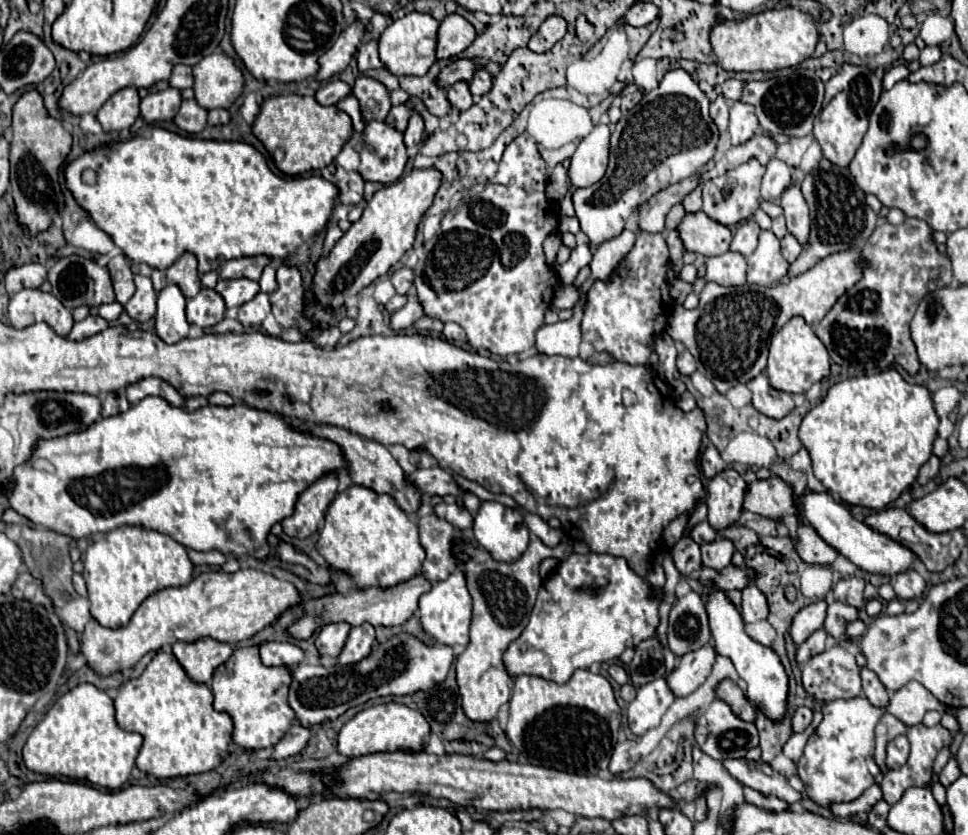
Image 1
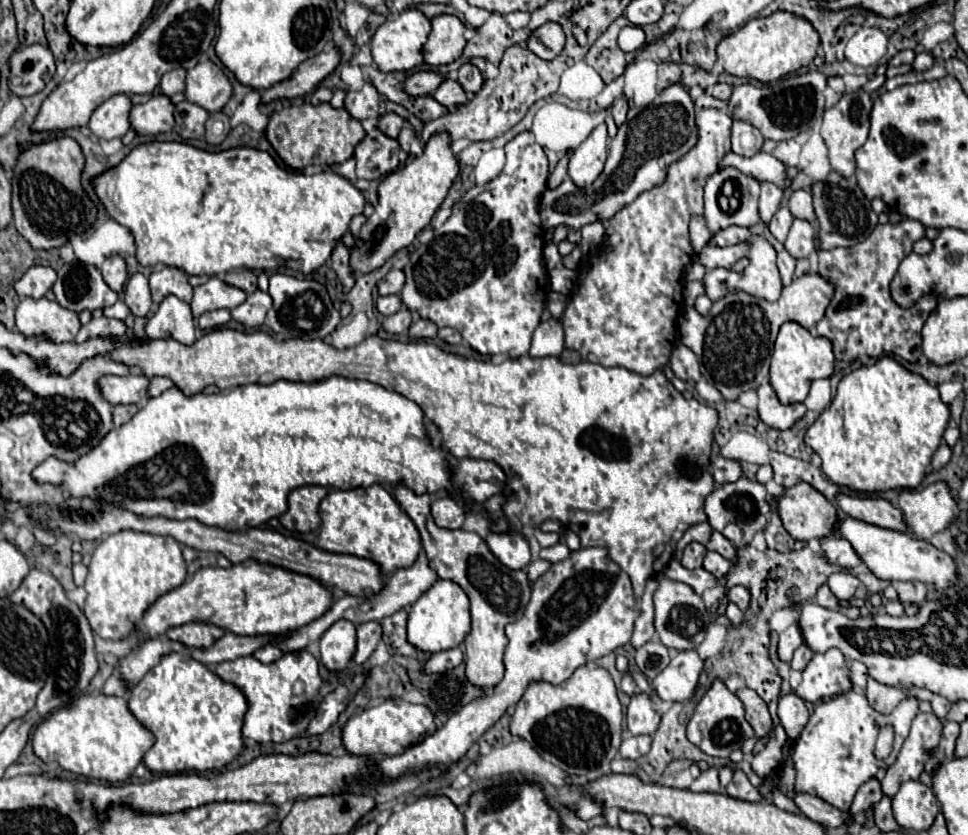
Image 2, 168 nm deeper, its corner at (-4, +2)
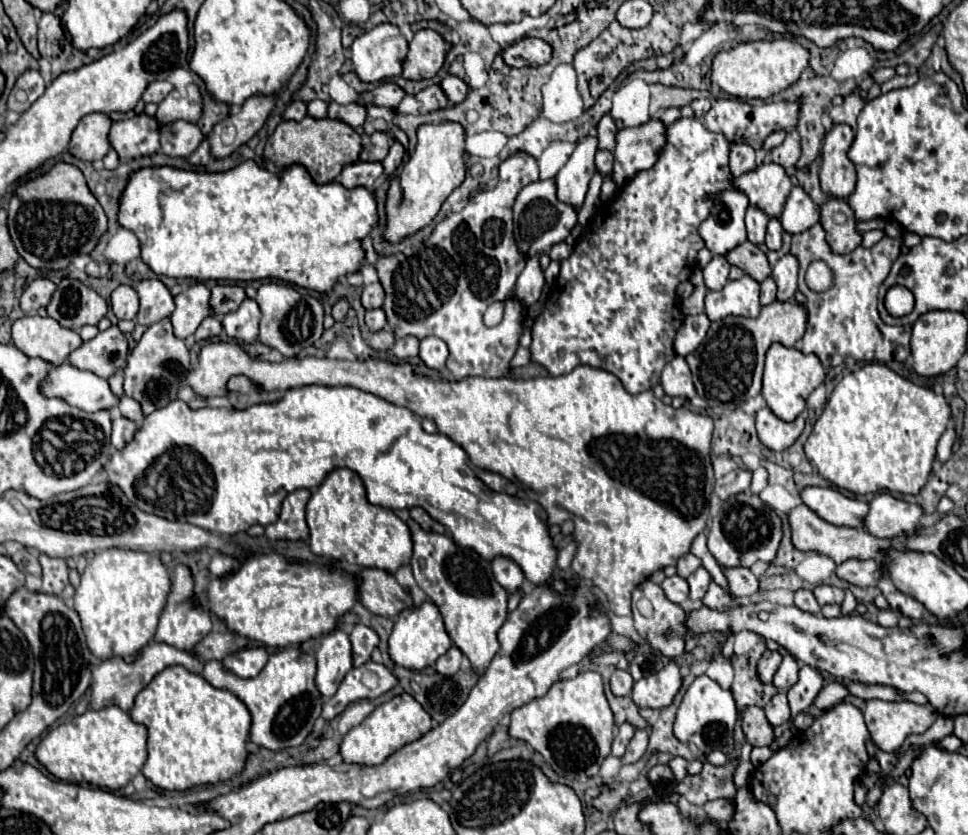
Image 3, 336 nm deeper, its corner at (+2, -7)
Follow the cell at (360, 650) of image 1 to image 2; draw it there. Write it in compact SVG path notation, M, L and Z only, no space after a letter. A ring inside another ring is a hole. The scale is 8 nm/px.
M377 621L357 625L357 651L353 655L353 661L357 665L363 665L375 651L379 639L381 639L381 625Z

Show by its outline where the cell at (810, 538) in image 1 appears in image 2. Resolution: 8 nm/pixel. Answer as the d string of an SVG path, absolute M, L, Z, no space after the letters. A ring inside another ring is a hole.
M829 535L821 539L821 547L823 547L823 555L831 565L839 565L845 569L855 567L857 563L861 563L859 555L853 551L851 543L837 537L837 535Z

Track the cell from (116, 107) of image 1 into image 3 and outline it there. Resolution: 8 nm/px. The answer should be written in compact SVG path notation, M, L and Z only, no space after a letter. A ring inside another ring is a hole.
M105 114L83 116L71 134L69 154L83 162L101 160L111 148L107 138L109 128L111 128L111 120Z

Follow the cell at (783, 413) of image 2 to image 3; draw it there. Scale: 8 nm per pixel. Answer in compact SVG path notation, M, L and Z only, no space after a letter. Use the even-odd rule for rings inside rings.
M763 408L755 414L757 418L757 434L759 440L775 452L783 452L787 450L803 432L805 428L805 420L799 416L793 422L783 422L779 420L769 408Z

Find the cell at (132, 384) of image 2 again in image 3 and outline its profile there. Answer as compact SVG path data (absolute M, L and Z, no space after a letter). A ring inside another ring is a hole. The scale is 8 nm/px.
M61 364L45 376L41 382L41 394L49 398L61 398L69 406L85 412L97 412L105 408L115 408L119 398L111 394L105 378L73 368L71 364Z

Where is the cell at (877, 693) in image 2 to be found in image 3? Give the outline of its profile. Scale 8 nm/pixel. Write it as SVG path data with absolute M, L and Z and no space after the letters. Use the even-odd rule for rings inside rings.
M867 700L865 706L865 724L869 728L871 740L875 742L875 746L883 752L895 752L903 740L911 734L921 734L925 732L939 716L939 712L931 706L931 704L913 704L909 700L901 700L901 702L885 702L885 700Z

